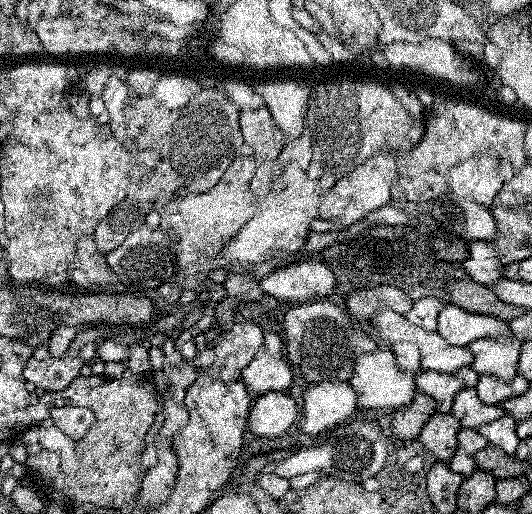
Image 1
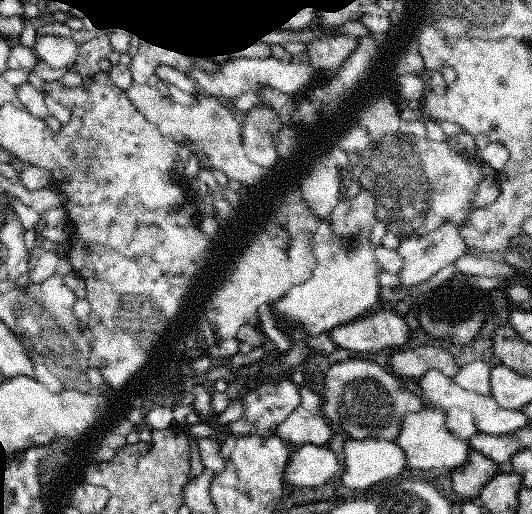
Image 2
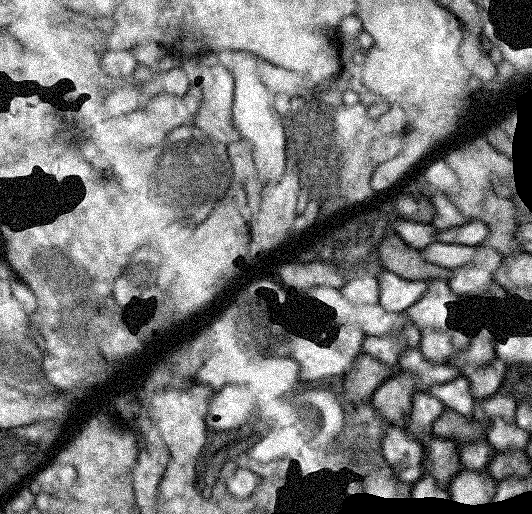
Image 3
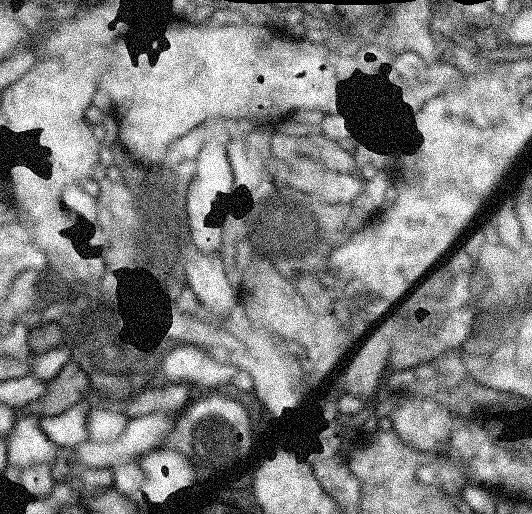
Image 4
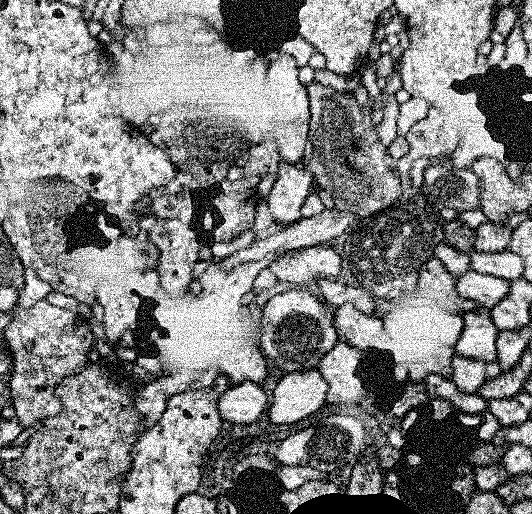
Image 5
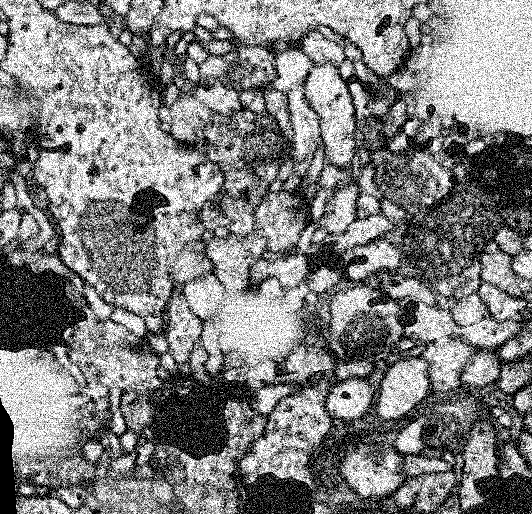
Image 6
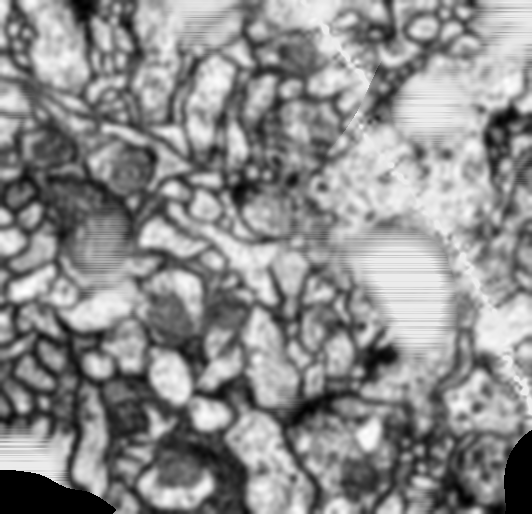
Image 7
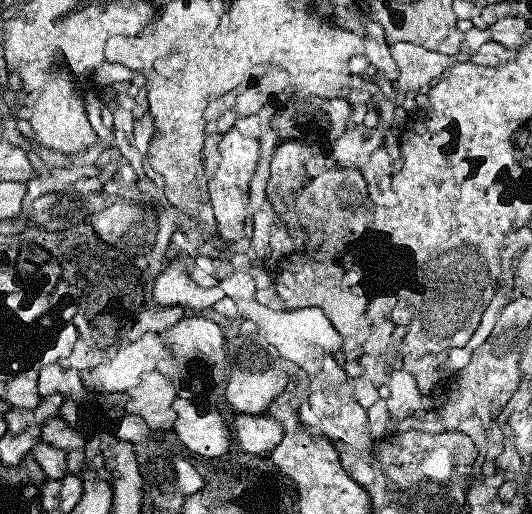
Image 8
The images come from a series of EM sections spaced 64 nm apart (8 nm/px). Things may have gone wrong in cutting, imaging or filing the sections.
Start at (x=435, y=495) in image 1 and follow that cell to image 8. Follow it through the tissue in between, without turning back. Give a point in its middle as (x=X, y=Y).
(x=61, y=494)

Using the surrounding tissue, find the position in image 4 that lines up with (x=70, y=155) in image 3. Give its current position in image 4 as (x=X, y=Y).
(x=411, y=196)

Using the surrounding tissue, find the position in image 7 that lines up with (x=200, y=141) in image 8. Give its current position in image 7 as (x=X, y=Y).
(x=179, y=63)

